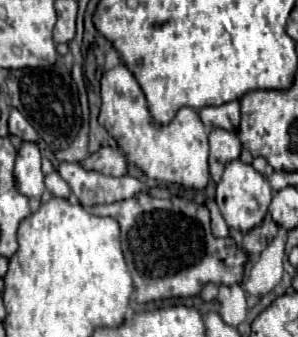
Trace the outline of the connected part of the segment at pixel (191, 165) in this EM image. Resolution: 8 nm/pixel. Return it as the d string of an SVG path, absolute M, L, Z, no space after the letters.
M119 64L117 68L103 74L101 98L103 104L99 124L103 124L107 132L117 140L129 164L139 166L153 180L181 184L189 190L203 190L207 186L209 182L207 132L203 122L199 120L199 114L193 108L181 108L177 116L165 126L157 124L147 110L143 90L139 88L135 76L127 70L125 64Z

